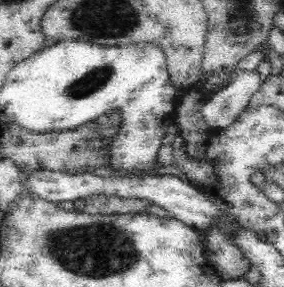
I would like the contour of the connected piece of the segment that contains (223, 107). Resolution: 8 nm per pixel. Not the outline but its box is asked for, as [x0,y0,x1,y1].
[202,65,263,131]

